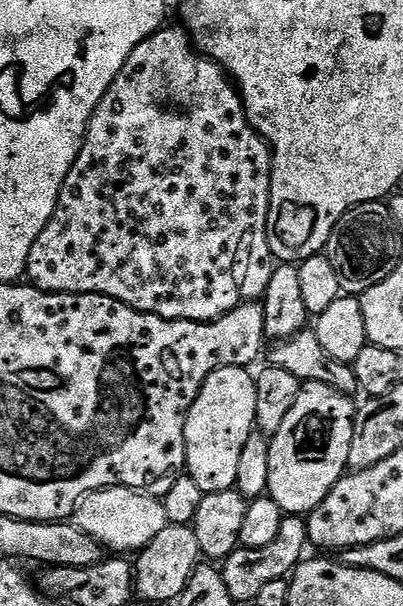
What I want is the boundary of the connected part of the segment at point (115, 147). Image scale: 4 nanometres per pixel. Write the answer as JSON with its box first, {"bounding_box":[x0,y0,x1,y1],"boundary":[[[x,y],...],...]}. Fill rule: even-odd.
{"bounding_box":[25,28,277,321],"boundary":[[[161,28],[152,37],[141,42],[133,51],[133,55],[129,55],[125,67],[121,67],[121,71],[113,79],[109,91],[105,91],[101,103],[97,103],[97,107],[87,124],[87,134],[83,136],[81,151],[77,155],[77,159],[73,163],[73,167],[59,192],[57,207],[53,211],[45,231],[41,231],[41,235],[37,235],[37,243],[33,243],[33,251],[29,251],[25,277],[35,288],[46,293],[96,293],[97,295],[105,295],[106,297],[117,299],[129,307],[133,307],[139,313],[152,313],[166,321],[215,321],[218,317],[223,317],[229,311],[236,309],[238,305],[242,305],[244,301],[258,302],[262,298],[263,292],[269,287],[269,279],[273,275],[277,264],[275,258],[271,256],[269,235],[267,234],[267,216],[271,206],[271,146],[247,122],[247,112],[243,110],[243,99],[239,96],[239,90],[233,84],[230,76],[224,73],[222,68],[210,56],[204,55],[193,48],[193,42],[186,28],[178,28]]]}

